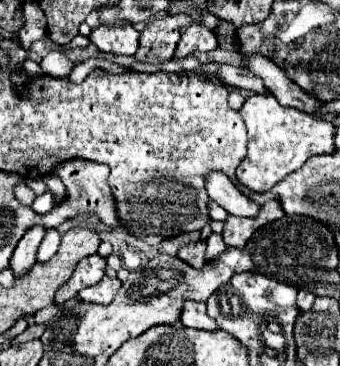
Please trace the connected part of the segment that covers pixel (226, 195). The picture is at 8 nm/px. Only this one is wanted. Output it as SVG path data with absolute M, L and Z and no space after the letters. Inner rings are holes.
M213 172L213 176L209 176L207 192L211 200L215 200L233 216L255 218L259 214L259 204L253 204L253 200L245 200L245 196L241 196L241 192L237 192L237 188L229 184L229 178L221 176L221 172Z

